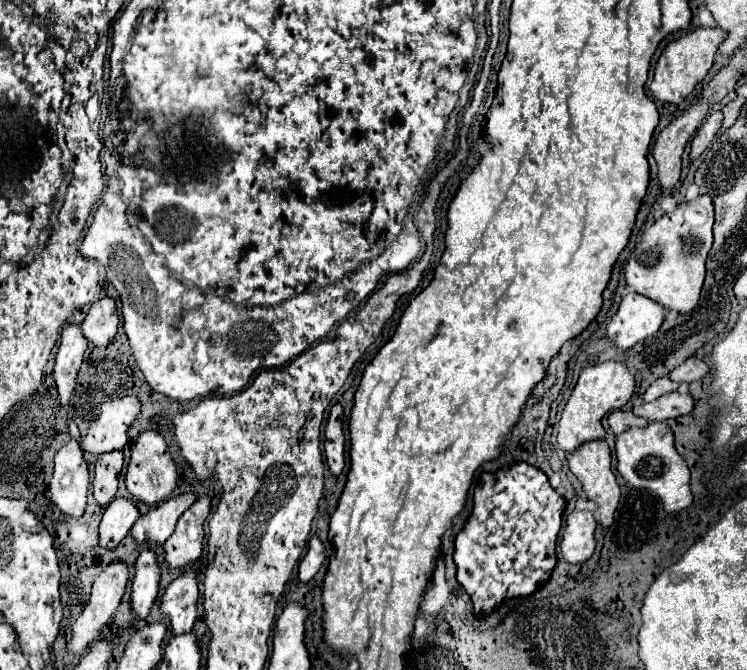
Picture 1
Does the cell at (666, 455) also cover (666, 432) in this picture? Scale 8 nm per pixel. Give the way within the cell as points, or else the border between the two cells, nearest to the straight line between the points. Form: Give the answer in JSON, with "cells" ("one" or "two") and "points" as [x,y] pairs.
{"cells":"one","points":[[665,444]]}

